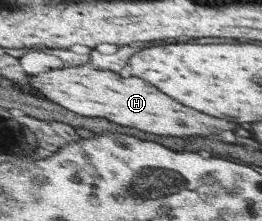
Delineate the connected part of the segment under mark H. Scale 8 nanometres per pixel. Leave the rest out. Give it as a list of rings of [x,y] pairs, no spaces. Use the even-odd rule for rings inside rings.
[[[66,67],[66,69],[52,69],[44,75],[32,77],[32,87],[42,93],[46,99],[56,101],[58,105],[80,113],[80,115],[94,115],[104,117],[108,121],[116,121],[120,125],[130,125],[146,133],[154,135],[172,135],[172,137],[188,137],[188,135],[210,135],[214,129],[236,129],[238,125],[214,119],[204,115],[196,109],[184,107],[172,97],[160,93],[156,87],[146,83],[138,77],[118,77],[112,71],[98,71],[90,67]]]

